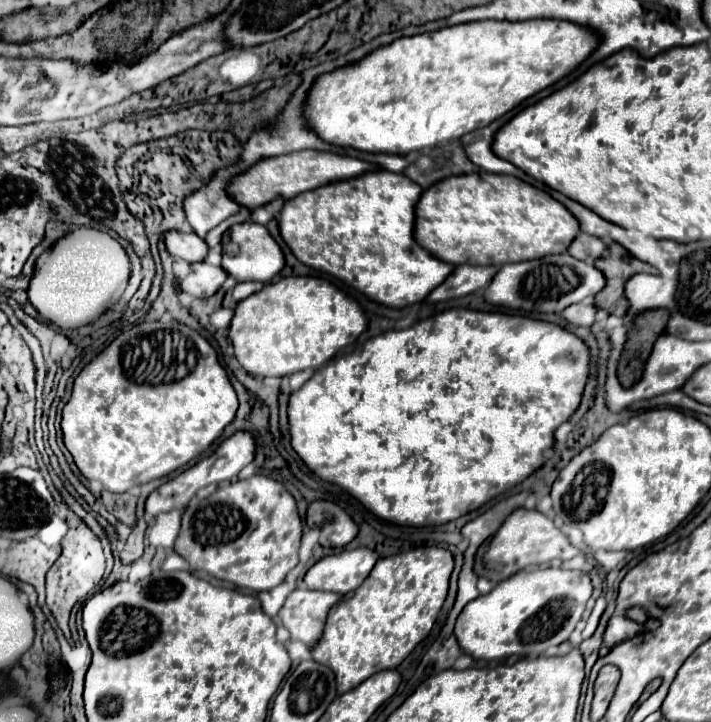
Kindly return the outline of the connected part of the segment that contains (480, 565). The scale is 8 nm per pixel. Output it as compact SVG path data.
M518 507L504 519L500 529L478 547L476 559L474 559L474 571L478 577L486 577L494 583L500 583L500 581L508 579L510 575L522 571L524 567L540 565L540 563L546 563L552 559L566 561L566 559L576 557L578 553L580 553L580 549L576 549L568 541L568 537L554 525L554 521L550 517L546 517L538 509Z

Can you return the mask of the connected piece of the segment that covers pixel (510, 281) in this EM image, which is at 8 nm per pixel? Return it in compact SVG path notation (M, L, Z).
M568 253L560 255L546 255L542 259L532 259L524 263L510 263L504 265L486 287L484 299L486 303L506 307L512 311L522 313L560 313L568 305L578 303L590 295L596 295L606 285L602 271L594 265L574 259Z

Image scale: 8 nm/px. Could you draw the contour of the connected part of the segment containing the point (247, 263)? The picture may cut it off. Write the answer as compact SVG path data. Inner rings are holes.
M246 221L246 223L230 227L224 233L224 237L222 237L222 267L226 273L236 277L236 281L268 283L284 267L284 255L264 225Z

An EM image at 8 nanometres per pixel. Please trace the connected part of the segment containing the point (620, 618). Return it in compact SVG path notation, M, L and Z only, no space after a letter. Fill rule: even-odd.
M612 615L606 627L606 633L604 633L604 645L618 645L626 639L632 639L644 630L644 624L636 623L628 619L626 615Z

